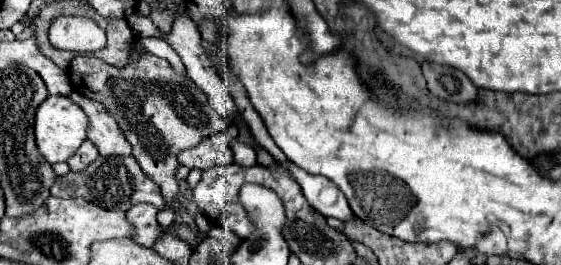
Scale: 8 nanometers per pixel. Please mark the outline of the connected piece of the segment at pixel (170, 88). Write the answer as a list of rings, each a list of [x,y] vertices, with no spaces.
[[[75,56],[69,66],[71,84],[83,96],[101,102],[113,116],[133,146],[133,156],[143,172],[159,184],[165,204],[171,206],[179,192],[175,178],[177,154],[185,148],[197,146],[203,138],[219,134],[227,128],[229,120],[221,118],[207,102],[201,88],[193,86],[185,74],[177,74],[167,60],[145,56],[143,62],[133,58],[125,68],[109,66],[95,56]]]

